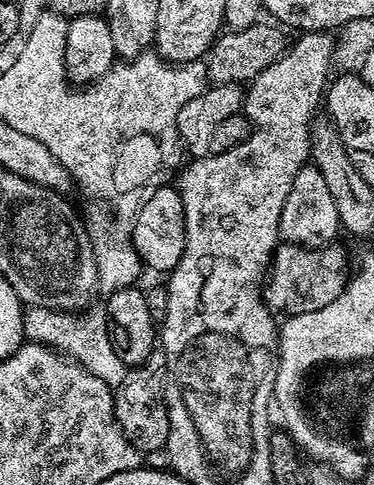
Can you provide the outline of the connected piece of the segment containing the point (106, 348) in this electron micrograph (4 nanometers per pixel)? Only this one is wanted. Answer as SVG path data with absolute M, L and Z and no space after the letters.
M35 307L26 310L25 335L34 345L48 345L49 348L56 349L70 361L82 365L91 375L103 379L103 383L107 383L109 389L116 391L124 381L129 380L131 369L123 363L123 359L119 359L119 355L115 355L115 347L109 338L106 310L95 309L77 316L72 313L62 313L60 309Z

